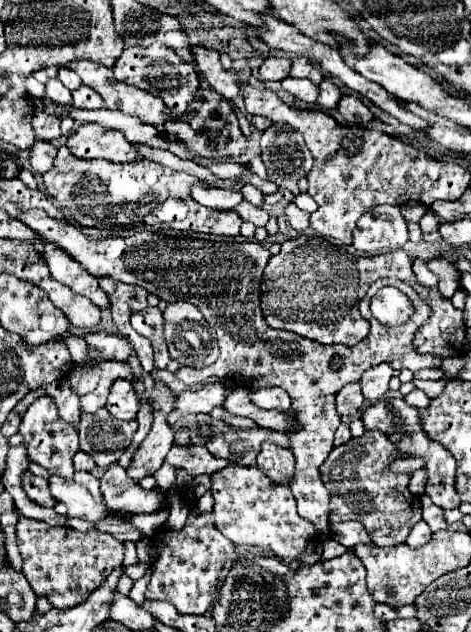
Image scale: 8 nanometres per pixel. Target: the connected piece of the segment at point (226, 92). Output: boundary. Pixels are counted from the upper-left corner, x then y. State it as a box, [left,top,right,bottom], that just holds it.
[192,46,240,100]

